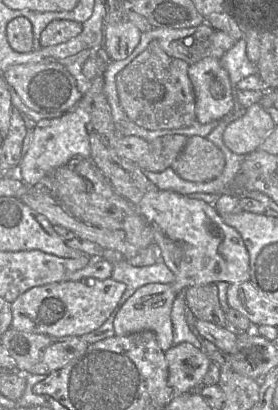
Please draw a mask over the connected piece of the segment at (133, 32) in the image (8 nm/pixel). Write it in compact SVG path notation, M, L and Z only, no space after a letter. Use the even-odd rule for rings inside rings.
M123 19L103 26L103 49L111 61L127 58L140 42L141 31L129 20Z

